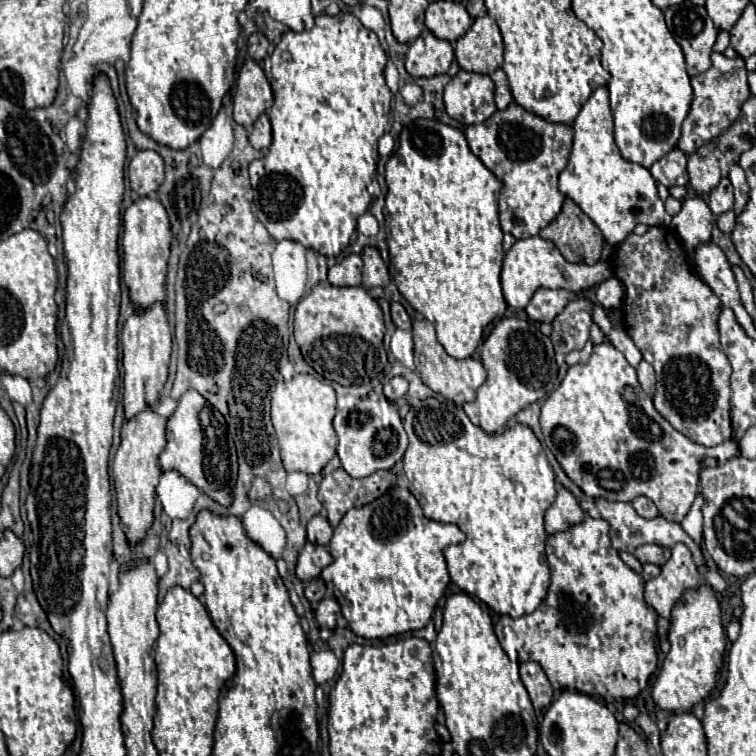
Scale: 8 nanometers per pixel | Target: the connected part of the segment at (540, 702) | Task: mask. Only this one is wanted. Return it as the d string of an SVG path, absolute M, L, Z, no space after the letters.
M521 662L519 672L521 672L521 680L531 696L535 710L541 712L553 700L553 688L551 688L543 668L537 662Z

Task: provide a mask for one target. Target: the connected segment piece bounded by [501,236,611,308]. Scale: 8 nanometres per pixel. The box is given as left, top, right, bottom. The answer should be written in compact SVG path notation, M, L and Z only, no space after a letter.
M531 236L525 240L517 240L511 250L503 258L503 270L501 270L501 288L503 296L509 306L513 308L525 308L535 294L537 288L565 288L571 292L583 292L593 286L599 286L603 280L611 276L611 268L605 260L597 264L569 264L561 252L553 246L553 242L541 238L541 236Z

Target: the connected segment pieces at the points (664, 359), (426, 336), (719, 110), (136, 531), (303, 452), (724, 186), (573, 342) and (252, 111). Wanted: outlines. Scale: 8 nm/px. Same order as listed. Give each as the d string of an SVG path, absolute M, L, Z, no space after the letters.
M653 226L643 236L629 234L625 242L613 252L613 272L625 284L625 332L631 336L643 358L655 368L657 384L653 404L655 410L691 442L703 446L717 446L733 438L731 426L731 366L719 344L717 318L721 312L721 300L709 290L709 286L693 272L687 252L683 250L677 234L667 226Z
M415 320L413 322L413 342L415 342L415 370L419 372L423 384L427 384L433 392L445 396L447 400L453 400L455 404L465 404L475 400L477 388L485 382L487 372L483 364L475 358L455 360L451 358L443 346L437 340L435 326L429 320Z
M719 52L711 54L709 70L691 78L691 86L693 86L693 104L683 122L681 138L677 142L677 148L685 152L687 156L693 154L693 150L701 148L705 142L717 138L717 134L725 132L733 124L733 120L739 116L741 104L751 96L749 86L747 86L747 70L745 70L743 58L731 60Z
M147 408L131 420L123 420L121 426L121 444L113 458L113 476L115 476L115 492L117 492L117 510L121 522L129 528L129 542L139 542L147 528L153 522L153 502L155 502L155 486L161 476L159 454L165 448L165 418L155 410Z
M295 374L291 380L277 382L271 396L271 420L277 432L279 448L281 448L281 460L287 472L305 472L305 474L319 474L323 466L335 456L337 448L337 436L333 430L333 416L335 416L335 390L331 384L317 380L311 374Z
M723 178L719 182L719 186L709 192L709 208L715 216L733 208L733 186L731 186L729 178Z
M579 296L573 302L569 302L565 310L553 320L551 342L555 346L555 352L567 354L585 346L585 342L589 340L589 326L593 322L587 310L593 310L591 300Z
M251 58L239 72L233 94L233 120L249 130L253 122L269 110L273 104L273 92L265 78L263 68Z

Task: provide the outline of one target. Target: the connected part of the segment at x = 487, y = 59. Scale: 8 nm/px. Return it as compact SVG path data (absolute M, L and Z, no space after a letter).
M491 16L475 18L473 26L455 42L455 58L467 72L493 74L503 64L503 40Z

